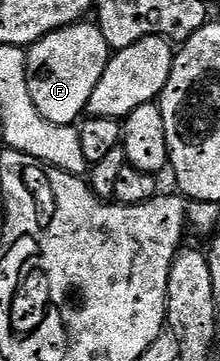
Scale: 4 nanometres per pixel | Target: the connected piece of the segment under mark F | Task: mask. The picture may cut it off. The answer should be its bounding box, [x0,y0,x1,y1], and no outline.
[26,24,113,125]

